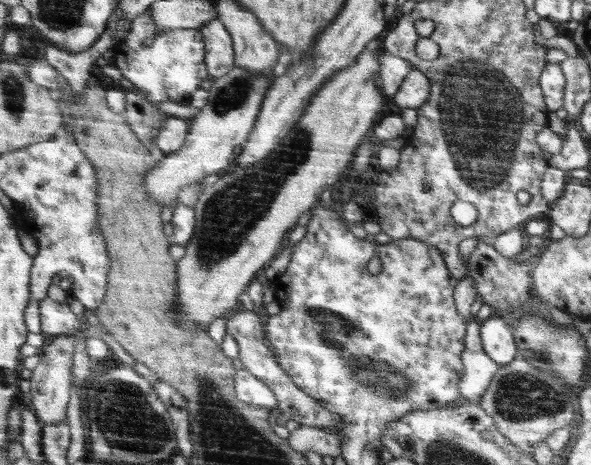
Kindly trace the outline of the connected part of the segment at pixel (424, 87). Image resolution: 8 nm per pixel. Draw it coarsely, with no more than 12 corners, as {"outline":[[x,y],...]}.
{"outline":[[413,68],[392,98],[418,109],[431,94],[430,78]]}

